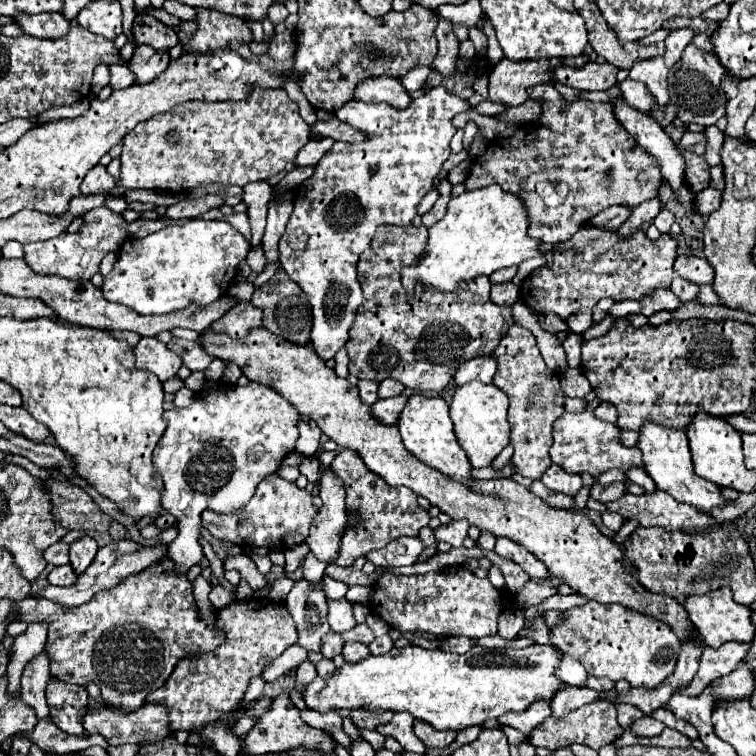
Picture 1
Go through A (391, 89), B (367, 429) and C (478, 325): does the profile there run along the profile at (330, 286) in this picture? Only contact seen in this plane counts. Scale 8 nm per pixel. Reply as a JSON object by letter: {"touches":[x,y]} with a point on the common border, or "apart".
{"A":{"touches":[383,102]},"B":{"touches":[317,352]},"C":{"touches":[375,232]}}

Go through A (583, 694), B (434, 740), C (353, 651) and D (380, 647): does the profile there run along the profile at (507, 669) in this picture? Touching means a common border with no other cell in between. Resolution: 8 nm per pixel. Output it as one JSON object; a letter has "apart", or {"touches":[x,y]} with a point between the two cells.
{"A":{"touches":[556,691]},"B":{"touches":[434,727]},"C":{"touches":[358,660]},"D":{"touches":[382,653]}}

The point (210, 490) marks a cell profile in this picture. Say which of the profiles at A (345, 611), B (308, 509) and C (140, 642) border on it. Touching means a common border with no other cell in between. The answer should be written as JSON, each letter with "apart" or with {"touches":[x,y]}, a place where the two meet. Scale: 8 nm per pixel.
{"A":"apart","B":{"touches":[236,509]},"C":{"touches":[174,566]}}

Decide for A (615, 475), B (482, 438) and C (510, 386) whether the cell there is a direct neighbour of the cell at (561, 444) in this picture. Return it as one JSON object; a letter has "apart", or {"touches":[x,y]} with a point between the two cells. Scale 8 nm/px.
{"A":{"touches":[610,469]},"B":"apart","C":{"touches":[552,437]}}

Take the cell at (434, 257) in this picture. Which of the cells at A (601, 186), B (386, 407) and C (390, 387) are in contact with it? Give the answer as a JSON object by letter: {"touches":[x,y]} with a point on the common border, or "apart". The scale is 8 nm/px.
{"A":{"touches":[519,197]},"B":"apart","C":"apart"}

